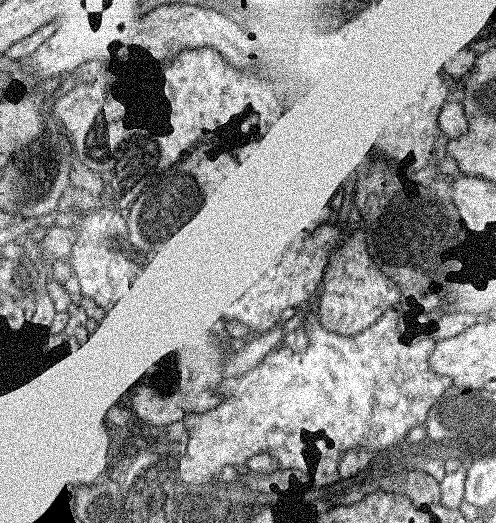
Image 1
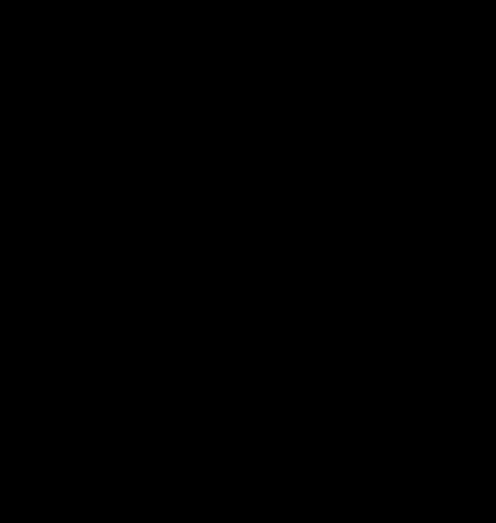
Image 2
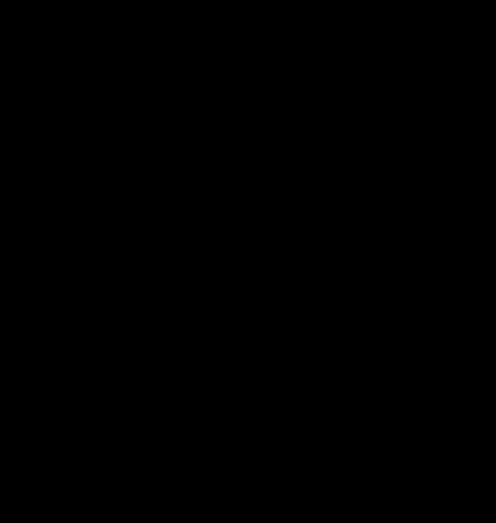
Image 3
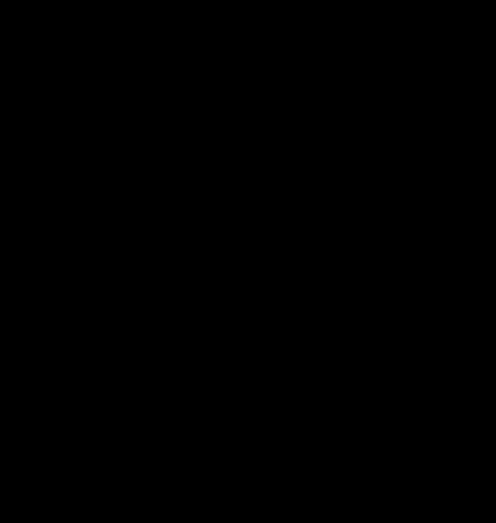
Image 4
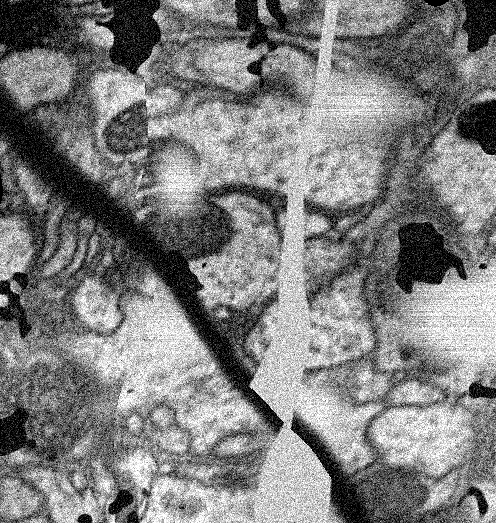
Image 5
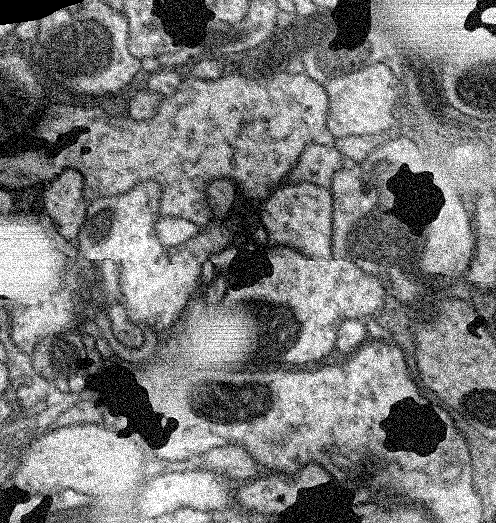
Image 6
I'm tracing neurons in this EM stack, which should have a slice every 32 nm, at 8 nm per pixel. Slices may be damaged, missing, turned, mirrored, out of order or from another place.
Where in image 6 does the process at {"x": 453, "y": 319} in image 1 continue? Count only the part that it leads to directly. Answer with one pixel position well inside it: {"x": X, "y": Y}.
{"x": 355, "y": 147}

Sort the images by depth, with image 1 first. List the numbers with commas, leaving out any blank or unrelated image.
1, 5, 6

